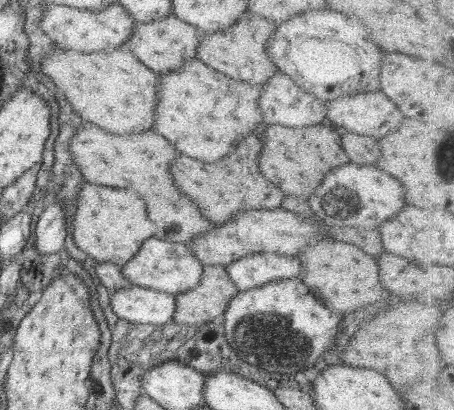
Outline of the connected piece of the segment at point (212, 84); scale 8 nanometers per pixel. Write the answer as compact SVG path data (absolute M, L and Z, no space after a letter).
M198 58L189 59L178 69L158 74L161 75L161 81L159 81L159 100L157 101L158 109L156 109L158 117L156 117L154 129L162 137L166 137L170 143L174 143L174 147L178 151L182 151L184 155L190 155L192 159L200 159L200 161L218 161L224 155L228 155L232 151L232 147L244 135L250 135L252 131L256 133L256 127L260 127L260 133L264 133L261 107L258 107L264 85L252 85L247 80L223 74Z

